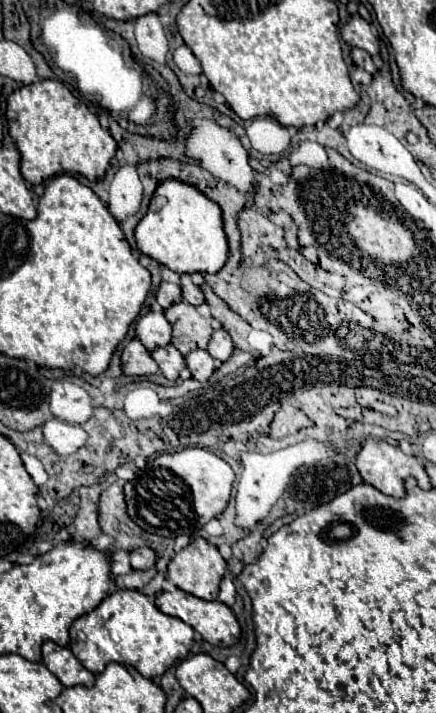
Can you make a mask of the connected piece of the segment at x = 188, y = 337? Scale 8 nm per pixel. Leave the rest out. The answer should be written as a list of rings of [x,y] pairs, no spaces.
[[[180,302],[164,310],[168,322],[174,328],[172,344],[186,356],[196,348],[206,348],[212,328],[212,316],[200,316],[196,308],[188,302]]]

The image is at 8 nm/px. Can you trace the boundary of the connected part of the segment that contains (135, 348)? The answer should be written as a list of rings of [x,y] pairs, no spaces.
[[[134,338],[126,344],[122,352],[122,370],[126,376],[144,376],[144,374],[156,374],[158,366],[152,360],[146,346]]]

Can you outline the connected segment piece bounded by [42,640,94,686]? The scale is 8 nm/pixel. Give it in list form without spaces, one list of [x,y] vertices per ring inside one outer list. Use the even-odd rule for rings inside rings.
[[[52,640],[42,644],[42,662],[64,686],[78,686],[78,684],[92,686],[94,684],[94,674],[80,664],[80,660],[72,654],[72,650],[58,646]]]

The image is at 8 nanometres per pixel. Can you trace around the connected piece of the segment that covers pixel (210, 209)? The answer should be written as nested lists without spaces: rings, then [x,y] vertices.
[[[174,178],[160,182],[156,188],[146,216],[136,226],[136,244],[146,256],[178,274],[214,274],[228,258],[228,238],[220,206],[216,206],[206,194],[200,194],[196,186],[176,182]]]

